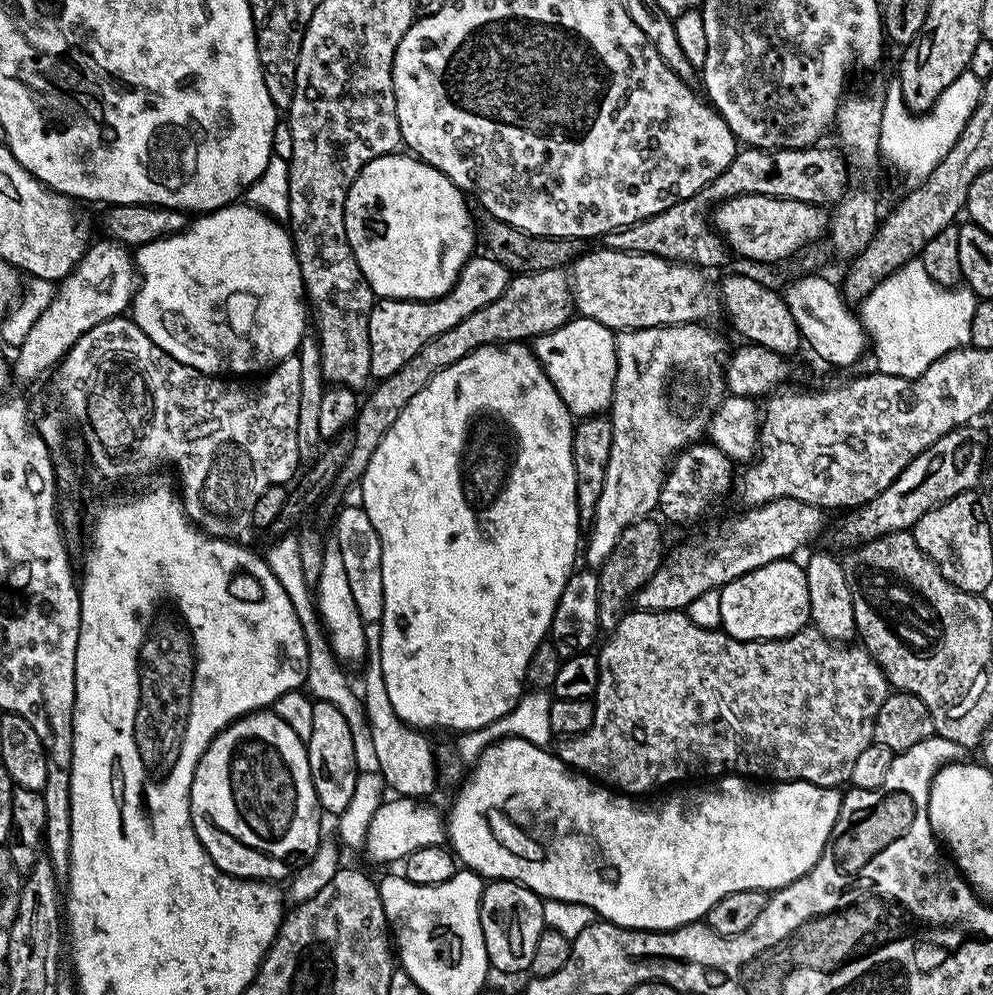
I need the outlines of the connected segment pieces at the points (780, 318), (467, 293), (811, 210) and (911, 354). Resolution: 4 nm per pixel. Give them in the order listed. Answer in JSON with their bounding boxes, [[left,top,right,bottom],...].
[[718,276,802,357],[370,254,510,380],[710,194,830,264],[858,262,977,380]]

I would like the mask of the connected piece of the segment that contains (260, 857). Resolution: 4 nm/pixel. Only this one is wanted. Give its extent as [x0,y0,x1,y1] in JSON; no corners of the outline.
[190,710,322,882]

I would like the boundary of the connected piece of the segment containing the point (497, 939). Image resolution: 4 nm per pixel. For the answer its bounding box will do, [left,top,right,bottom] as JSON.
[480,880,545,972]

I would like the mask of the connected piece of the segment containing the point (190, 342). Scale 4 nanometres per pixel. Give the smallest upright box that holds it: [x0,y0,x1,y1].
[130,202,306,378]

